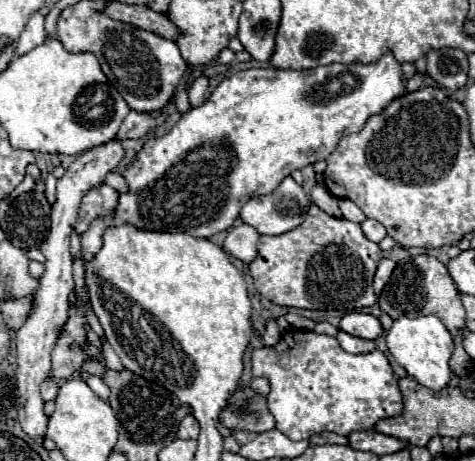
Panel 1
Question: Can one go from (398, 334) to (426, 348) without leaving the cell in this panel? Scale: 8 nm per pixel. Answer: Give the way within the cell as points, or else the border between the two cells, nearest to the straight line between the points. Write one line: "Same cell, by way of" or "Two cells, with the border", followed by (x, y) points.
Same cell, by way of (413, 340)

